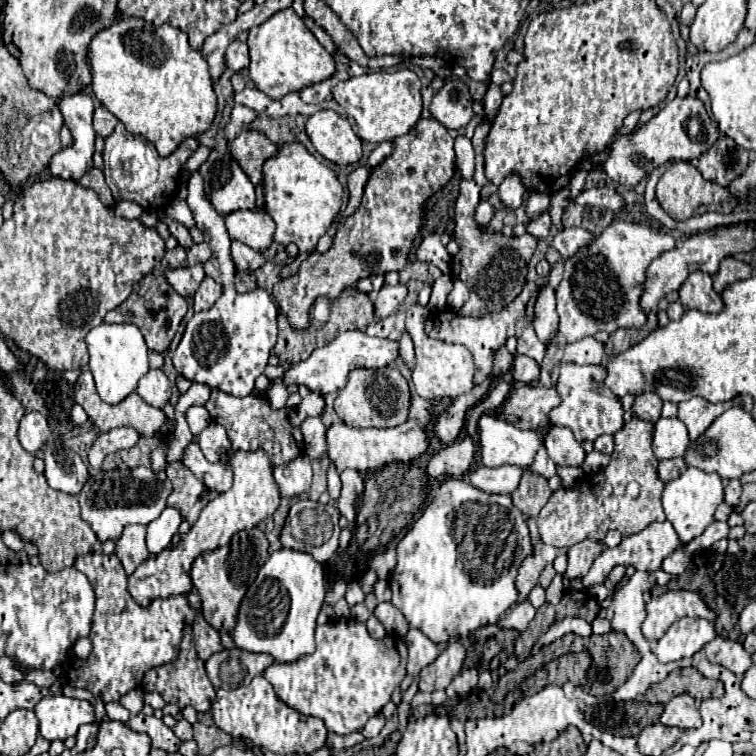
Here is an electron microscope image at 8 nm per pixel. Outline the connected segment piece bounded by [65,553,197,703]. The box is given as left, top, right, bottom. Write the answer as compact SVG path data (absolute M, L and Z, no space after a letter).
M85 555L75 561L75 567L83 571L95 587L97 607L89 633L93 643L91 657L87 661L77 659L75 665L69 665L65 677L71 685L101 695L105 703L119 701L125 693L139 687L145 671L177 659L183 631L193 623L197 611L187 603L187 595L155 599L149 607L137 605L127 591L127 575L117 555Z

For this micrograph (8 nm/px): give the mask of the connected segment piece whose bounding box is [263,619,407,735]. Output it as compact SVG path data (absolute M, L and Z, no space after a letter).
M349 619L329 621L315 630L316 649L313 655L303 655L295 663L273 663L265 669L267 681L289 707L303 715L321 717L329 731L345 735L361 729L369 717L377 715L391 699L393 689L405 677L405 651L399 653L399 641L393 635L373 639L365 623Z

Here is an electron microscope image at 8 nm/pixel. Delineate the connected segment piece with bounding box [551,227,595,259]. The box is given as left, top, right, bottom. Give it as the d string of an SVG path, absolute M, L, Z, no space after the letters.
M571 227L571 229L563 229L553 237L551 247L555 247L565 259L575 255L577 249L587 247L587 243L591 243L591 239L595 239L595 235L583 227Z

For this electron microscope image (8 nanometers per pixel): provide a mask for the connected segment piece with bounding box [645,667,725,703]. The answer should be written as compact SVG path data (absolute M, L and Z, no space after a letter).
M687 667L669 673L665 681L649 687L645 699L649 703L667 703L683 693L689 693L695 697L695 700L701 702L709 698L723 697L725 691L723 691L723 683L719 683L717 679L715 681L705 679L699 671L695 671L695 667Z

